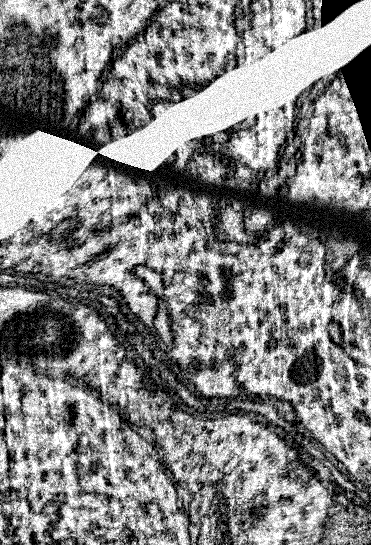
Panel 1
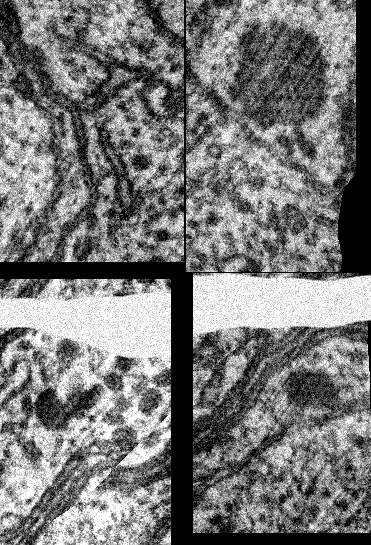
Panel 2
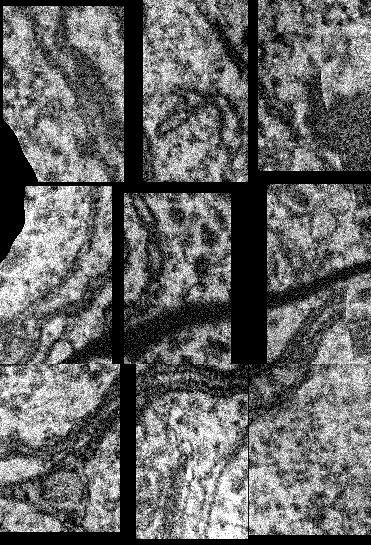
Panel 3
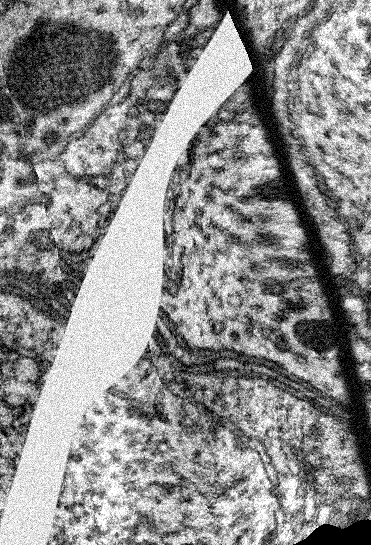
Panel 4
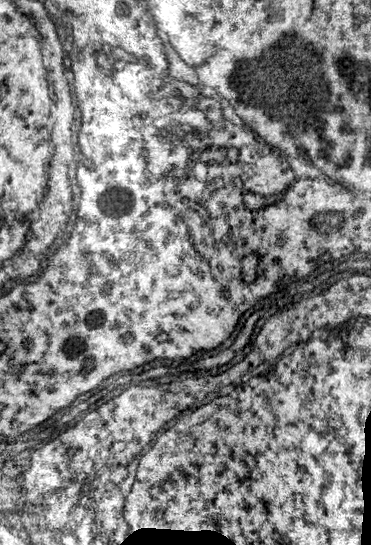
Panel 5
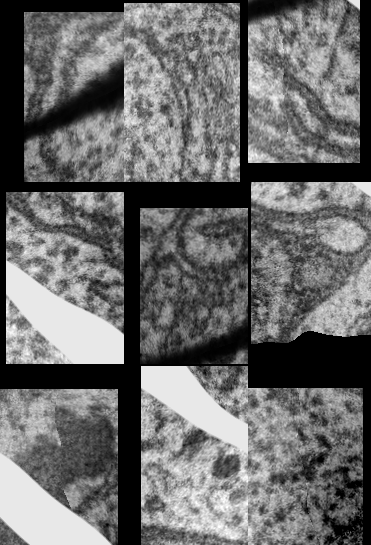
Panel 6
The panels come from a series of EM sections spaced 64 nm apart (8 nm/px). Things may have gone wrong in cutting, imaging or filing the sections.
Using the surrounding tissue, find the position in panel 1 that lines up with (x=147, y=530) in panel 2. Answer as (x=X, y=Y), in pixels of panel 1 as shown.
(x=180, y=470)

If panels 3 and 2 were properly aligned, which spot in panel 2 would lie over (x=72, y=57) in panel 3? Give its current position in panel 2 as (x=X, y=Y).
(x=4, y=7)

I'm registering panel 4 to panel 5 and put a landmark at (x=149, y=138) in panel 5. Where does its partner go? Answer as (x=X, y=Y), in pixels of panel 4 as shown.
(x=239, y=125)

